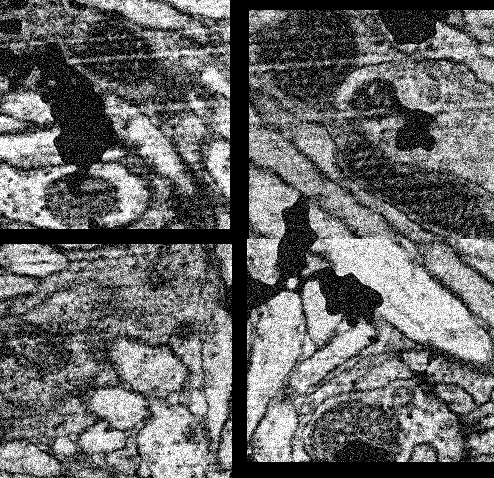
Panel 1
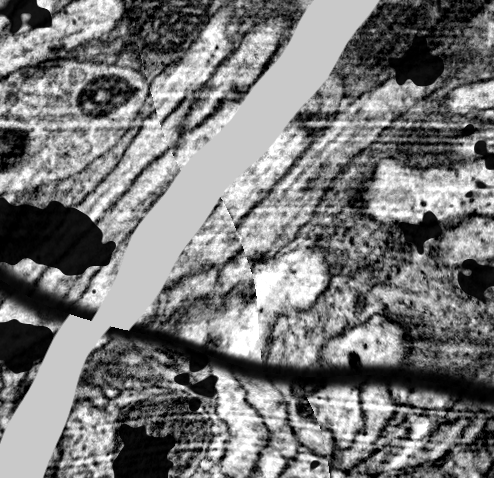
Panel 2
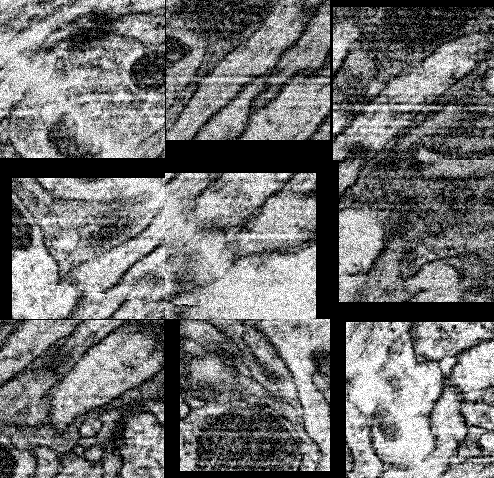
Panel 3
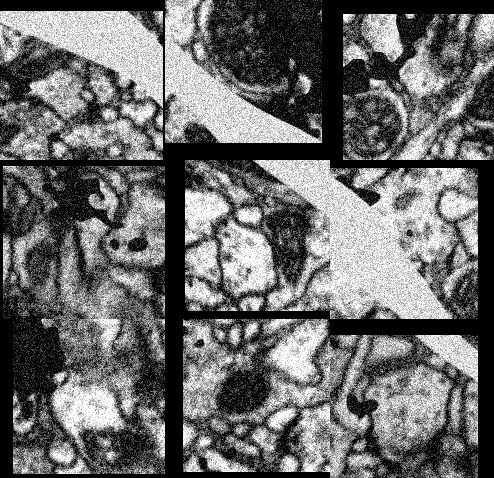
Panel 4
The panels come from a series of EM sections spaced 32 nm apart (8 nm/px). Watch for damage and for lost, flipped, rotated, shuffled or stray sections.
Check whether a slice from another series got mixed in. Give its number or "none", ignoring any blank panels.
4

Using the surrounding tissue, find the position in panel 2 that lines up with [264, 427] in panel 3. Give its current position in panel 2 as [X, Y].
[175, 410]

